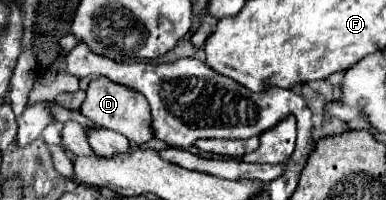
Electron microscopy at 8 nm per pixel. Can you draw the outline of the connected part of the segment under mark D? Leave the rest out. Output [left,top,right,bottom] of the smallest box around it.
[80,78,152,144]

